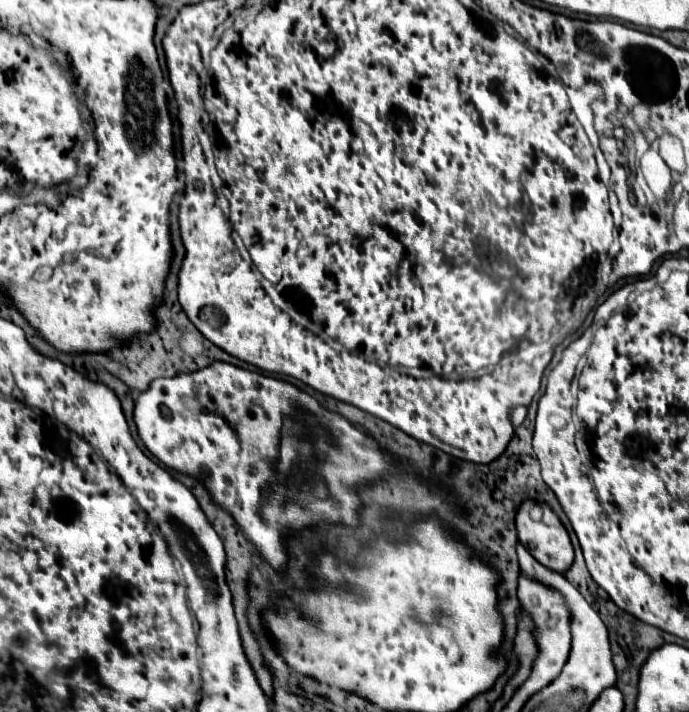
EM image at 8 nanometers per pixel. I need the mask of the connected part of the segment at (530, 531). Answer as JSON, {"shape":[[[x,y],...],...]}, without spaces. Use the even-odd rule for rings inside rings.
{"shape":[[[524,500],[518,508],[516,528],[520,542],[536,560],[540,560],[540,564],[558,572],[566,572],[574,560],[574,550],[564,524],[548,504],[544,504],[544,518],[540,522],[530,520],[530,506],[532,502]]]}

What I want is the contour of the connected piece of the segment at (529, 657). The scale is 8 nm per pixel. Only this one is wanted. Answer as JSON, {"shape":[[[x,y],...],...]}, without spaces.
{"shape":[[[518,612],[518,626],[522,626],[522,628],[518,628],[518,638],[514,640],[514,650],[520,658],[520,668],[514,674],[514,678],[508,682],[504,694],[514,694],[522,686],[522,682],[528,680],[530,670],[532,670],[534,660],[536,660],[534,656],[538,654],[538,646],[536,646],[536,640],[532,636],[534,628],[532,628],[530,618],[524,612]]]}

